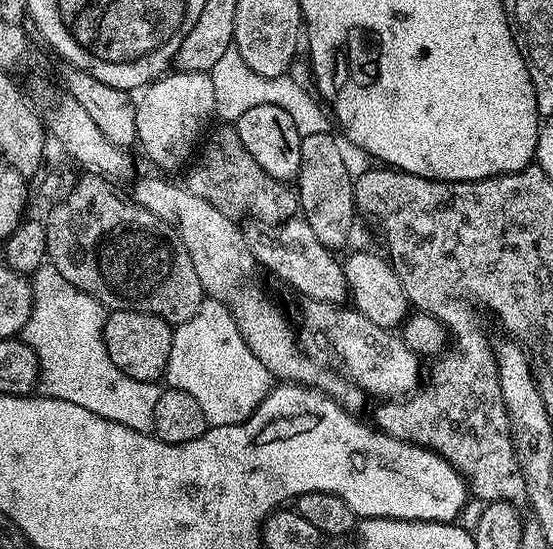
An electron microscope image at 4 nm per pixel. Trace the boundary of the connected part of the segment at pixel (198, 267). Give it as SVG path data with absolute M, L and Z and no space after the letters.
M157 176L142 178L130 192L131 200L146 211L158 215L158 219L169 222L175 229L194 263L194 271L198 271L198 279L205 294L216 301L223 301L224 306L232 312L238 331L254 355L258 355L258 359L262 359L262 363L272 372L273 378L284 383L311 385L321 389L349 413L359 414L366 400L364 390L339 372L336 374L328 369L320 369L321 362L302 351L294 336L293 326L292 329L288 326L279 307L270 298L263 297L259 287L251 281L252 272L257 272L258 266L244 238L243 228L233 218L218 211L214 203L190 192L187 184L175 185L167 181L167 176Z

